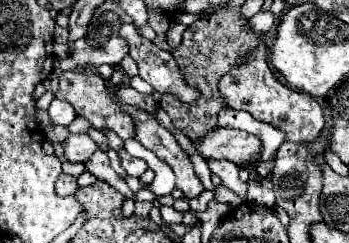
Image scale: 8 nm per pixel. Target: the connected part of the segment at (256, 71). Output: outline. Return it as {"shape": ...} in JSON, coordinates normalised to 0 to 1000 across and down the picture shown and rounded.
{"shape":[[[754,148],[754,181],[742,181],[742,198],[719,222],[719,239],[696,272],[685,272],[639,313],[639,329],[628,337],[628,379],[656,420],[662,444],[702,453],[731,494],[765,502],[765,510],[811,535],[822,551],[822,584],[897,584],[931,519],[926,453],[920,453],[914,420],[897,412],[885,387],[834,370],[782,313],[782,296],[765,263],[765,206],[771,206],[765,148]]]}

